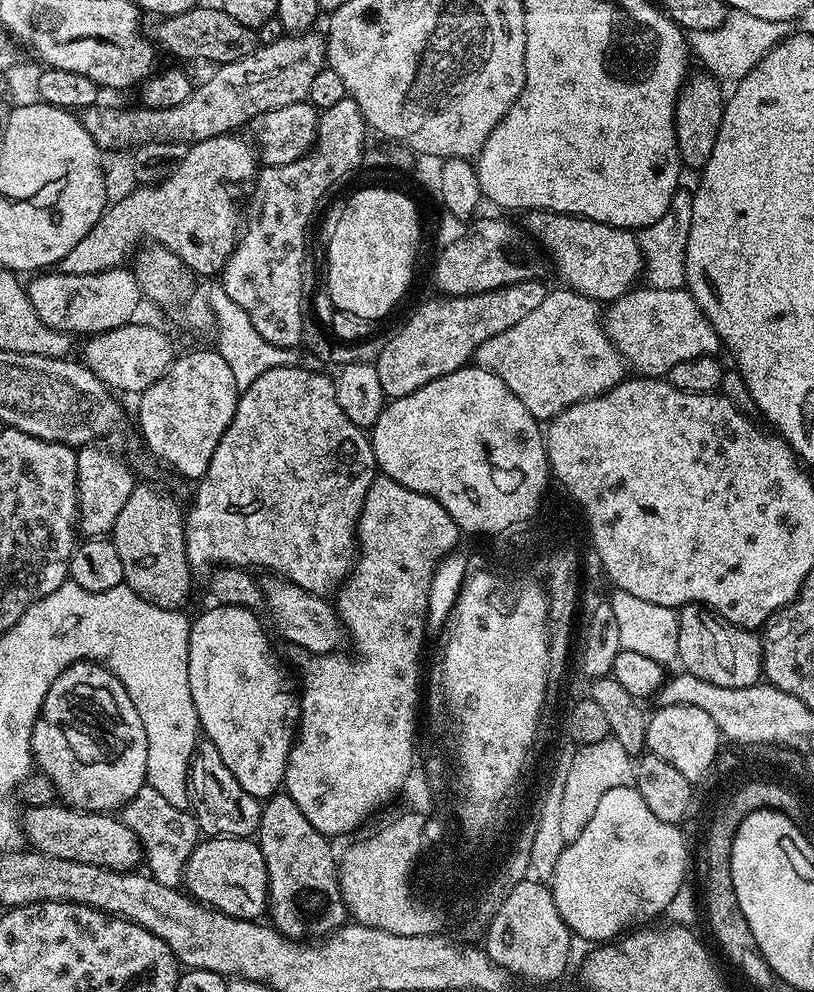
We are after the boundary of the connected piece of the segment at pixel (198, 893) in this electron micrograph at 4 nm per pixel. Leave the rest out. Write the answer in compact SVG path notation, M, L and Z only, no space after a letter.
M214 836L201 839L184 867L182 884L193 900L239 920L263 917L260 915L263 912L265 915L269 907L266 862L259 843L252 838Z

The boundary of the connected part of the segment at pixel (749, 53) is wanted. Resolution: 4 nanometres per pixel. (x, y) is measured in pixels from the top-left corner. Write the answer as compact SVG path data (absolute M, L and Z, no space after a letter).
M754 14L732 15L732 20L726 17L717 29L692 32L692 40L687 43L691 55L695 59L697 56L705 64L701 65L717 80L739 82L746 74L750 74L750 70L754 70L754 66L758 66L760 59L775 44L780 43L784 37L791 36L788 24L785 24L783 20L771 20L770 23L764 24L766 18L752 20L753 16Z

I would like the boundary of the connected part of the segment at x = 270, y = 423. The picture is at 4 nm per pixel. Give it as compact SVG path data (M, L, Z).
M285 366L279 370L273 370L262 374L249 388L243 389L239 393L238 403L234 410L234 418L230 422L230 426L226 430L226 434L222 434L222 438L218 442L218 446L214 450L214 454L210 458L210 466L206 466L206 474L201 476L198 483L195 485L196 497L192 500L192 509L187 509L186 523L184 525L184 545L188 548L189 561L197 562L196 560L216 560L212 562L223 562L228 566L253 566L258 564L262 568L273 568L273 573L279 574L283 579L292 581L293 584L302 586L308 592L315 592L317 594L327 593L327 588L335 589L347 577L350 571L350 565L354 560L354 549L357 547L358 541L356 538L356 524L360 520L360 511L364 505L366 494L370 490L370 486L376 481L378 469L376 466L376 459L374 458L374 450L372 449L371 439L366 435L365 429L354 426L354 422L350 422L350 418L346 418L346 414L342 410L342 406L336 404L336 385L331 379L328 380L320 372L295 372L295 367Z

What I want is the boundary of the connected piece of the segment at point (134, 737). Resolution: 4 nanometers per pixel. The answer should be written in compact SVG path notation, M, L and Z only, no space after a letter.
M81 662L72 664L69 668L59 676L54 682L54 686L50 686L50 690L46 694L46 698L40 707L38 718L34 722L32 730L32 759L37 769L48 775L50 783L56 787L56 792L61 796L59 799L63 801L71 809L80 809L81 812L99 812L99 813L115 813L117 810L123 809L134 798L134 794L138 794L140 788L145 787L148 775L146 774L146 750L148 743L146 742L146 730L142 730L142 718L138 718L138 710L134 710L134 702L130 702L130 694L126 694L126 686L122 686L122 682L118 682L118 678L113 672L103 668L102 665L95 662Z

